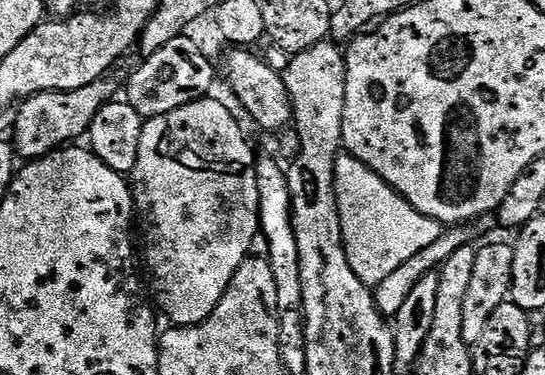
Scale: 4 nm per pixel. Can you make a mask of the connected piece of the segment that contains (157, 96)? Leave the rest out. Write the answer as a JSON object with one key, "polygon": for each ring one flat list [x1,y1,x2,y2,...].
{"polygon":[[190,34,172,38,172,42,168,42,160,50,149,53,145,59,146,61,131,74,130,81,124,84,126,103,132,105,143,118,163,116,213,93,210,91,214,88,214,64]]}

